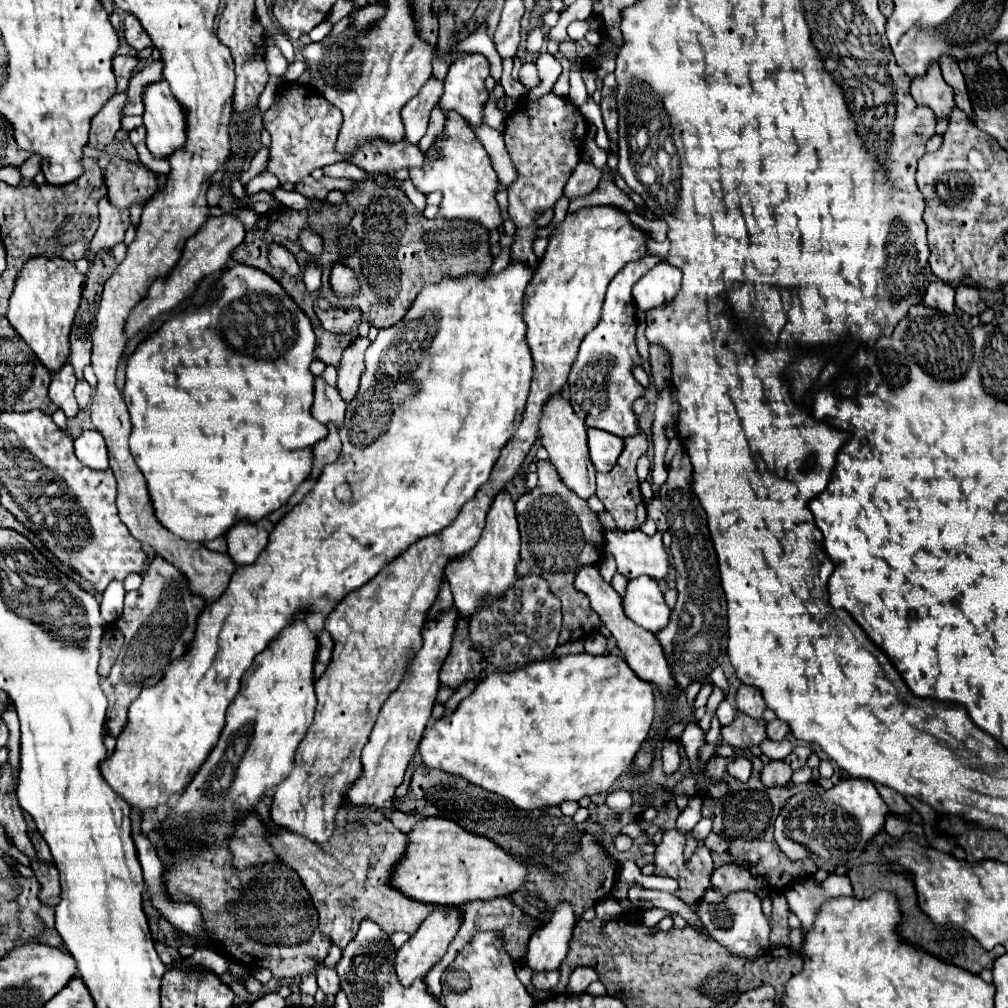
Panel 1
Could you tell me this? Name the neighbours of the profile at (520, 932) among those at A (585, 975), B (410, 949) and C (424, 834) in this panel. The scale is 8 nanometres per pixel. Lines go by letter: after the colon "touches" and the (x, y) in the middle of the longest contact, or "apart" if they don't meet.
A: apart
B: touches (449, 943)
C: touches (484, 899)

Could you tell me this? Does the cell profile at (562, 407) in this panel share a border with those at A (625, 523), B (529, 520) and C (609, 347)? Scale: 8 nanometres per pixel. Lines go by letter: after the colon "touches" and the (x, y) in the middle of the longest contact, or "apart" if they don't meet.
A: touches (595, 483)
B: touches (564, 482)
C: touches (577, 415)

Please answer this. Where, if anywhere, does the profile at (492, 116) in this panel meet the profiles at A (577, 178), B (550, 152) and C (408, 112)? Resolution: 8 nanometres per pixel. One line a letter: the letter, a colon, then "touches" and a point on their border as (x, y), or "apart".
A: apart
B: touches (504, 124)
C: apart

